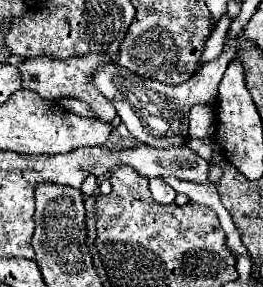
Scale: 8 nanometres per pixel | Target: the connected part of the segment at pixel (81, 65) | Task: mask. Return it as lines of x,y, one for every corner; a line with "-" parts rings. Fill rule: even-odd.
83,55
83,57
69,57
69,59
51,59
51,57
35,57
31,61
23,61
19,65
21,71
21,87
29,89
29,91
37,91
43,99
61,99
61,97
75,97
81,99
85,103
89,103
89,107
103,119
103,121
111,121
117,111
115,107
95,89
95,85
91,85
91,73
101,65
107,63
109,57
107,55

